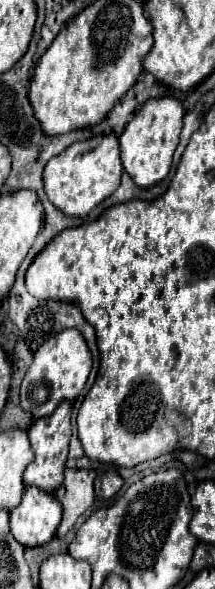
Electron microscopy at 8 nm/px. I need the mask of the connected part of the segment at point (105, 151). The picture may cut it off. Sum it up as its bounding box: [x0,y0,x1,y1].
[43,134,121,216]

